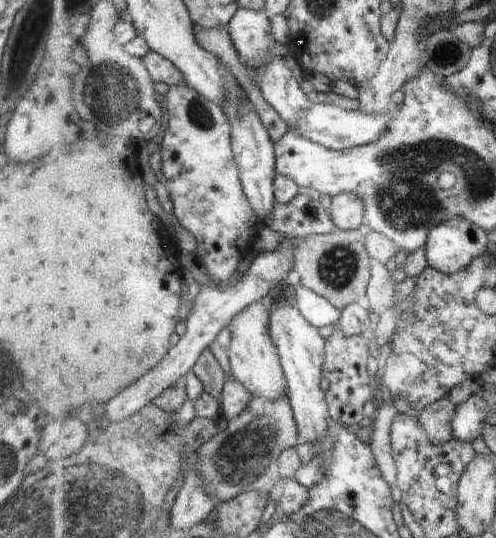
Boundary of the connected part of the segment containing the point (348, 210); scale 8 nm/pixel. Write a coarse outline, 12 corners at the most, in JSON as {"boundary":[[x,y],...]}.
{"boundary":[[359,193],[336,196],[329,209],[337,229],[358,230],[367,207]]}

